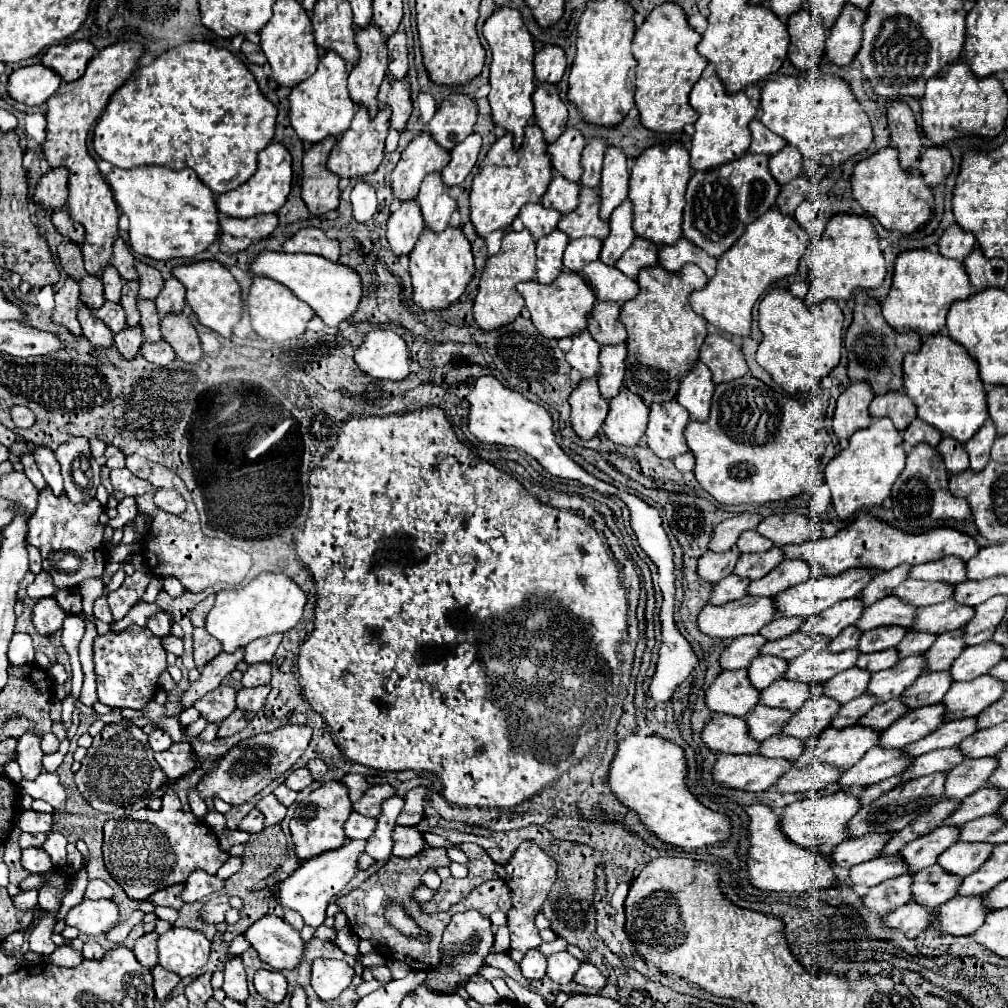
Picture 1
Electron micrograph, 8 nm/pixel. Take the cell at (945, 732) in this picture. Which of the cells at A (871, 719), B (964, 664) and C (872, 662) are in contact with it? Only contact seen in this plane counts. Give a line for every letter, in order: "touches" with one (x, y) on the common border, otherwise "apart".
A: apart
B: apart
C: apart

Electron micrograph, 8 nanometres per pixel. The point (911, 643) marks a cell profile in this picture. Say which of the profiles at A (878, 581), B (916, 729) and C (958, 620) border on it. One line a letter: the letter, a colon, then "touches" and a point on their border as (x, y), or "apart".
A: apart
B: apart
C: touches (924, 630)

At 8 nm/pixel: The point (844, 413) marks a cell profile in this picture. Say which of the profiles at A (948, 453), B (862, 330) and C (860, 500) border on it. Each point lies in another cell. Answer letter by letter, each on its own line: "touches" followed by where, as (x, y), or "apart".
A: apart
B: touches (867, 383)
C: touches (860, 429)

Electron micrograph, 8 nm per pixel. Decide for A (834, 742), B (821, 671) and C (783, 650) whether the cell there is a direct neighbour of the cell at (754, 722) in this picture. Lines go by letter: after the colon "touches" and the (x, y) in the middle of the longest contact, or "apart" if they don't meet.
A: apart
B: apart
C: apart

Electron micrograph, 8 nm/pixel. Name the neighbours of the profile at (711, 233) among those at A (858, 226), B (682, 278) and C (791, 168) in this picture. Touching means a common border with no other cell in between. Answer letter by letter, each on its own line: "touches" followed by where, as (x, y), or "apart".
A: apart
B: apart
C: touches (771, 173)

